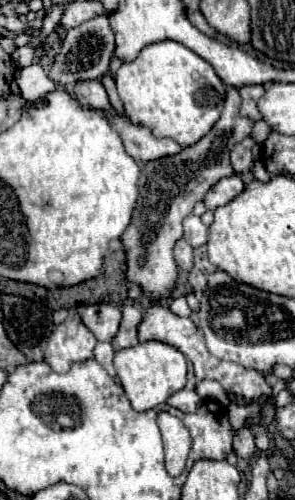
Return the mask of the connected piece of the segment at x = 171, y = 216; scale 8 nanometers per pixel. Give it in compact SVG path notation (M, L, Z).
M237 88L227 90L221 118L213 130L203 136L197 144L183 148L181 152L151 160L143 166L141 194L131 218L129 228L121 236L127 252L127 280L139 284L149 296L169 296L177 282L177 264L173 260L173 246L183 236L183 218L191 214L193 206L203 200L203 194L221 178L235 176L229 162L231 148L247 138L253 128L253 120L241 116L241 96Z

